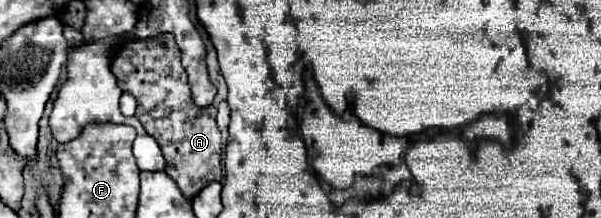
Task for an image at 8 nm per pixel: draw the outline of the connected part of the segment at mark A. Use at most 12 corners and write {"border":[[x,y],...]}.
{"border":[[174,35],[126,39],[118,87],[184,197],[222,181],[216,107],[192,105]]}

